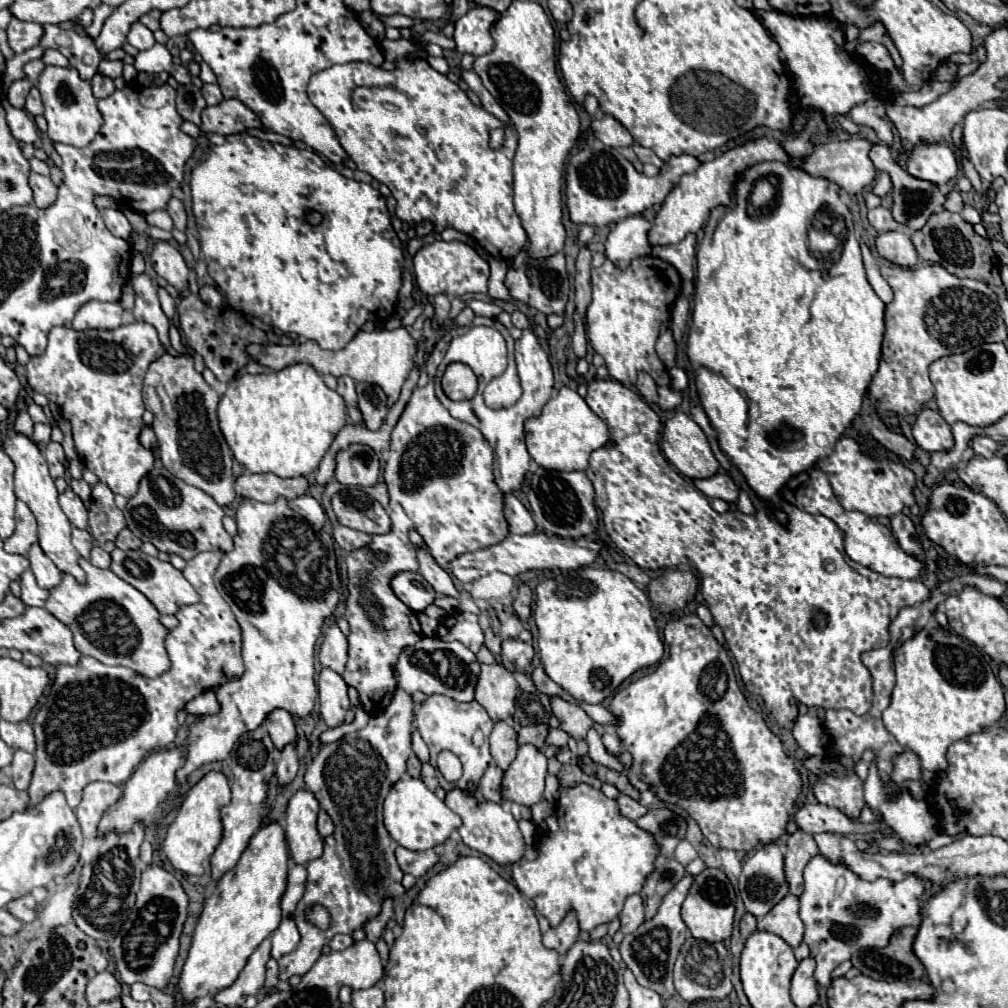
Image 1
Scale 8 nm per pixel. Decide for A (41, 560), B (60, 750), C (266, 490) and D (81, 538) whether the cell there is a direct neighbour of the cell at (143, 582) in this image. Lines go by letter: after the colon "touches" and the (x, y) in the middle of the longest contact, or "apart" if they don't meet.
A: apart
B: touches (195, 591)
C: apart
D: apart

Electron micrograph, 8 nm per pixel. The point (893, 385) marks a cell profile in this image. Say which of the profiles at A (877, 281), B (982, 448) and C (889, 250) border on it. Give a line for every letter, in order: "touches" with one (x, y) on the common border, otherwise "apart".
A: touches (887, 283)
B: apart
C: touches (902, 265)

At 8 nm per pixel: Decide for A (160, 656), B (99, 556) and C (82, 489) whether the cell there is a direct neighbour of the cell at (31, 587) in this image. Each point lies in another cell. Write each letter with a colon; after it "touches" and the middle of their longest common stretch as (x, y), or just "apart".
A: touches (47, 598)
B: apart
C: apart

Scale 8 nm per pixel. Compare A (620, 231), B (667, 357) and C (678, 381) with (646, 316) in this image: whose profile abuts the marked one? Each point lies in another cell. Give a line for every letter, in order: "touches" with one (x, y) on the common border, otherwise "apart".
A: touches (616, 265)
B: touches (657, 353)
C: touches (669, 377)

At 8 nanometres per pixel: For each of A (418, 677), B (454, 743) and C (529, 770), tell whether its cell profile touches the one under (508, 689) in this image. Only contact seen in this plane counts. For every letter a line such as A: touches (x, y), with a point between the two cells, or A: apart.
A: touches (476, 680)
B: touches (485, 710)
C: apart

